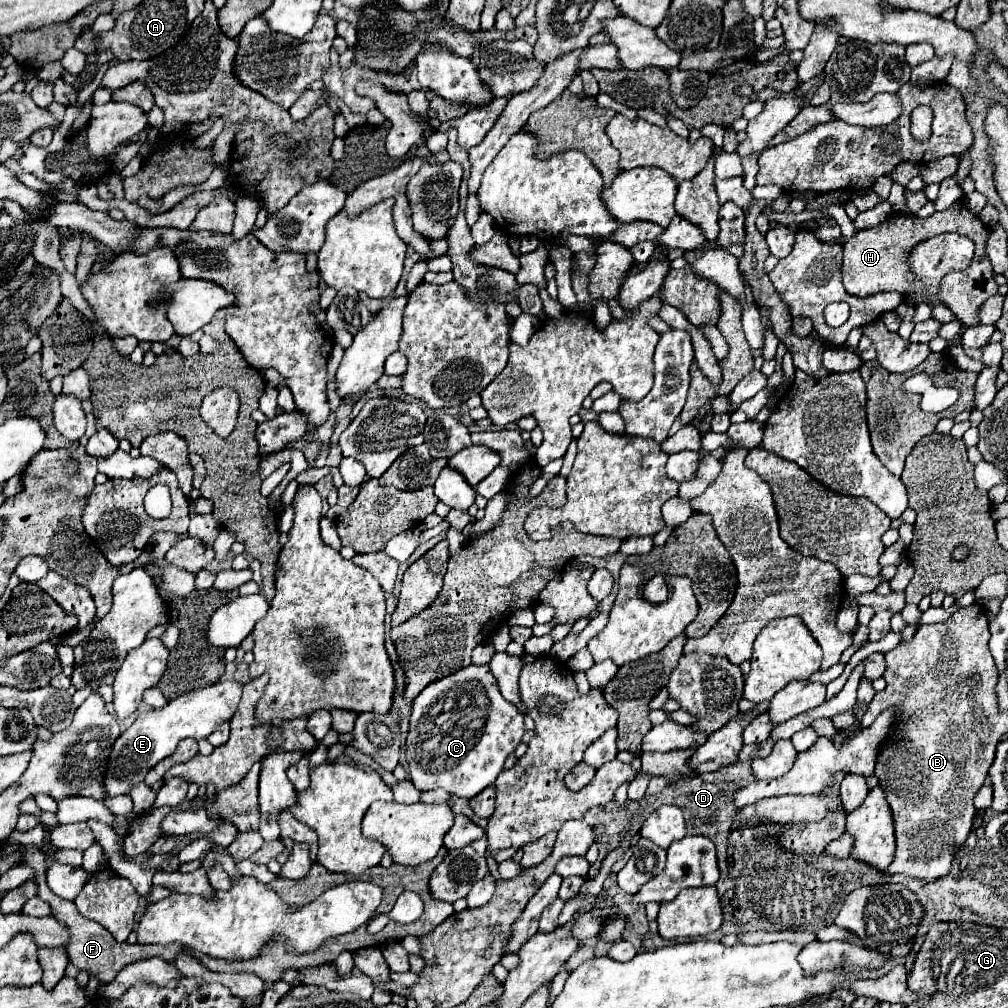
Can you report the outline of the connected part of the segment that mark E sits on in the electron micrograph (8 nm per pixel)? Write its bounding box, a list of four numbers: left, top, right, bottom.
[105,680,241,798]

